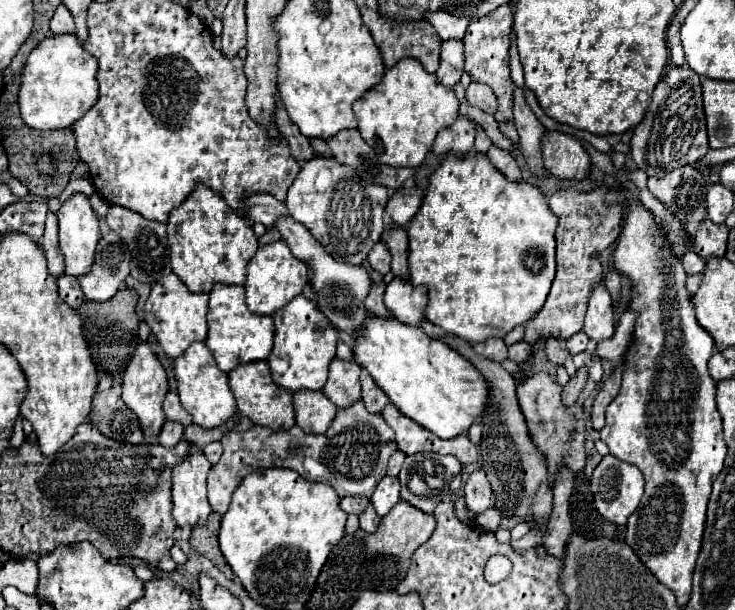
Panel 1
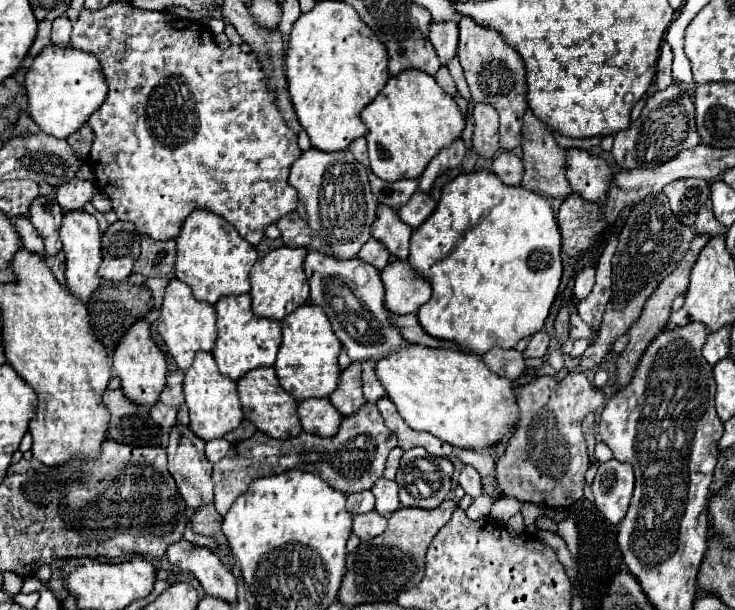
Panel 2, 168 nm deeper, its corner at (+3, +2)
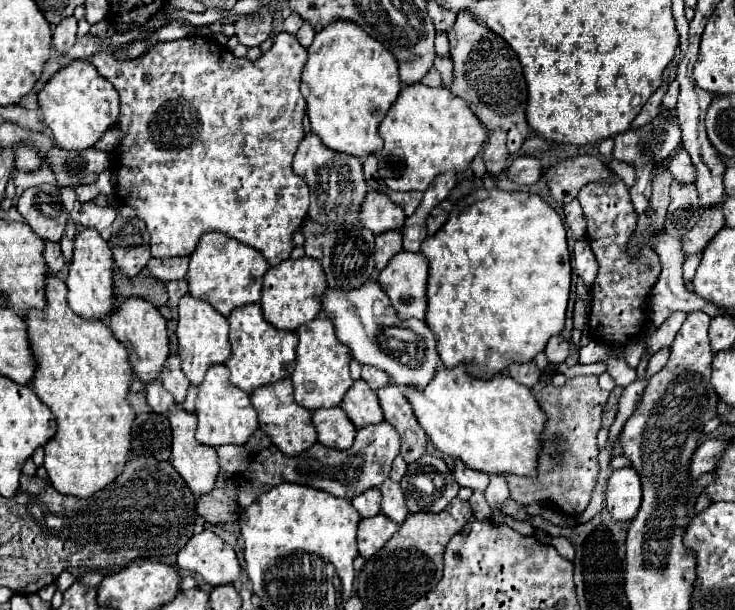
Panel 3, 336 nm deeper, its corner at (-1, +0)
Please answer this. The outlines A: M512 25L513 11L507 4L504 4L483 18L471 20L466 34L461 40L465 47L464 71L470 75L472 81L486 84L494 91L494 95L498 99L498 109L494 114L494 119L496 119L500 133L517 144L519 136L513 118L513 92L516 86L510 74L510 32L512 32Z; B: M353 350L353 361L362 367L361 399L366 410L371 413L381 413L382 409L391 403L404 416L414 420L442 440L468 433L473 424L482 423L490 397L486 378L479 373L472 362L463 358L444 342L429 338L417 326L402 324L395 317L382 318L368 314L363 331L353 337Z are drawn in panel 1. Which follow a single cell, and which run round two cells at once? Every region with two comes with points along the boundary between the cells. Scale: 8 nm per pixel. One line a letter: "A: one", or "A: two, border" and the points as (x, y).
A: one
B: two, border (362, 368), (369, 373), (373, 381), (385, 393), (389, 402)

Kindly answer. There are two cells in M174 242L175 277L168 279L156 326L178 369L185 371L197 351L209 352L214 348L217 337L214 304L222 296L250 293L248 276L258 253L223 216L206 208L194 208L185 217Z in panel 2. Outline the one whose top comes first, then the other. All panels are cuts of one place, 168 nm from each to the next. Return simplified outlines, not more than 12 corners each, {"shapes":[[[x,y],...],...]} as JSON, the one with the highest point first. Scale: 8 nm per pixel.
{"shapes":[[[194,208],[175,277],[197,299],[250,293],[258,253],[223,216]],[[168,279],[156,321],[178,369],[212,351],[216,310]]]}

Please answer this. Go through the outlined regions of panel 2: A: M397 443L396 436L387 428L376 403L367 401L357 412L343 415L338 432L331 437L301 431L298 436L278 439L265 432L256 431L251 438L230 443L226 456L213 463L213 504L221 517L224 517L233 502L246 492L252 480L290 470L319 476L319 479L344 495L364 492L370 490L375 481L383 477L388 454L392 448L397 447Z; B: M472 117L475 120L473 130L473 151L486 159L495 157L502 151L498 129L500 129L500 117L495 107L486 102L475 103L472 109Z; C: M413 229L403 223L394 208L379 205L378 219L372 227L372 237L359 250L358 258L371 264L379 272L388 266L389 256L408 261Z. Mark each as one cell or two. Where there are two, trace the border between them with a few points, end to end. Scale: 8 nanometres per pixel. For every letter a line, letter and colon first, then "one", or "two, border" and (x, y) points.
A: one
B: one
C: two, border (372, 237), (382, 245), (390, 254)

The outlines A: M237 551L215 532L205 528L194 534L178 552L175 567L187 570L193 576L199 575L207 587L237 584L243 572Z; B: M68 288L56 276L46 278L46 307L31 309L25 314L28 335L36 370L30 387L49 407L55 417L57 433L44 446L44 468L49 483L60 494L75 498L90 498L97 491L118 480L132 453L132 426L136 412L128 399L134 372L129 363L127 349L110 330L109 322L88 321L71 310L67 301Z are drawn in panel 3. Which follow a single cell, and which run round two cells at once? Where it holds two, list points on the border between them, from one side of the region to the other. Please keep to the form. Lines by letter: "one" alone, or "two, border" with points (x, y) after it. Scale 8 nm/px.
A: one
B: one

